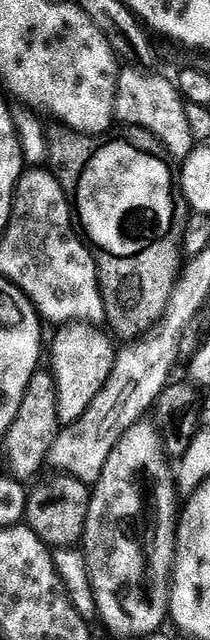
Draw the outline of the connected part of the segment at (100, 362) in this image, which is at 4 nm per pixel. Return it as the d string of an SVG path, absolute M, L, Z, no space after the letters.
M64 328L52 342L52 368L50 375L55 383L56 421L61 427L77 422L88 411L90 404L106 384L112 365L115 363L117 347L108 340L96 338L88 330Z

